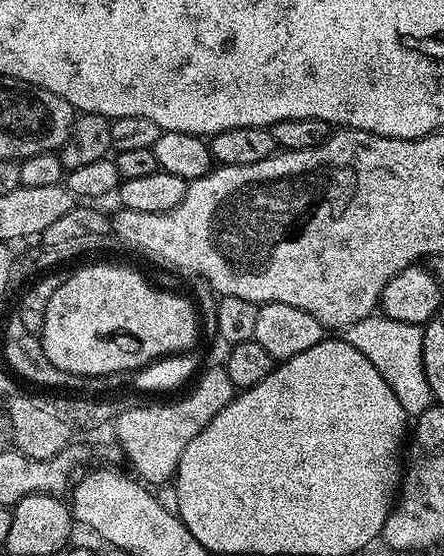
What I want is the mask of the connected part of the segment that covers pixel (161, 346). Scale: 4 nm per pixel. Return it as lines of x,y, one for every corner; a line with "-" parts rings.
89,264
86,268
81,268
78,272
69,272
65,277
63,286
51,294
49,300
44,301
45,321
41,324
39,337
43,350
47,358
51,360
61,371
69,371
71,374
81,376
101,376
115,374
117,371
136,373
137,370
144,369
145,365
155,360
163,359
165,356
175,356
178,353
188,353
193,343
197,340
197,312
181,296
176,296
173,292
164,292
161,288
152,288
143,277
137,272
132,272
129,268
116,268
113,264

